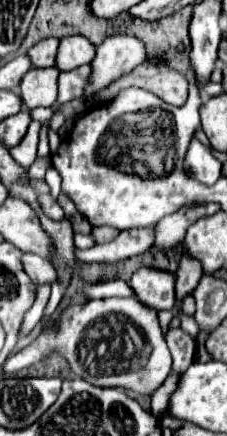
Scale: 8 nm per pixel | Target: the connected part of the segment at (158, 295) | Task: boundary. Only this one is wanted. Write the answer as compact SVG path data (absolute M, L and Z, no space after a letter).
M139 268L129 284L137 300L155 310L173 310L177 304L175 276L167 270Z

